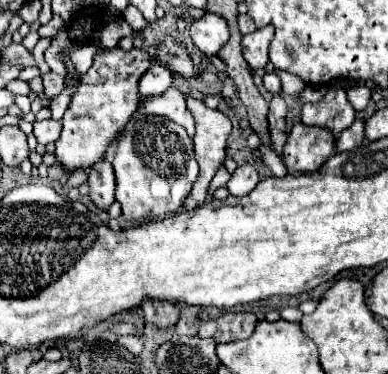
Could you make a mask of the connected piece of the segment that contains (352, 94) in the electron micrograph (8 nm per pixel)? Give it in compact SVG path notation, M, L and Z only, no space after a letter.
M356 86L348 90L348 100L354 106L354 110L364 110L366 104L370 102L370 96L372 96L372 90L368 86Z

